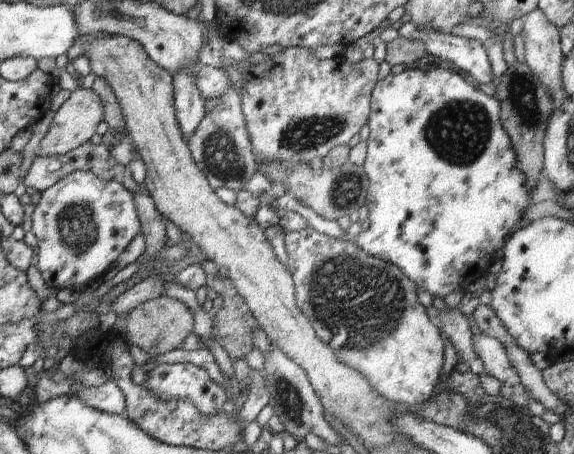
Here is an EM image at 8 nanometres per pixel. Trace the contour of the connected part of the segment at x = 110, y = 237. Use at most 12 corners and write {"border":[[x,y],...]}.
{"border":[[76,170],[32,213],[47,287],[100,289],[141,233],[120,180]]}

